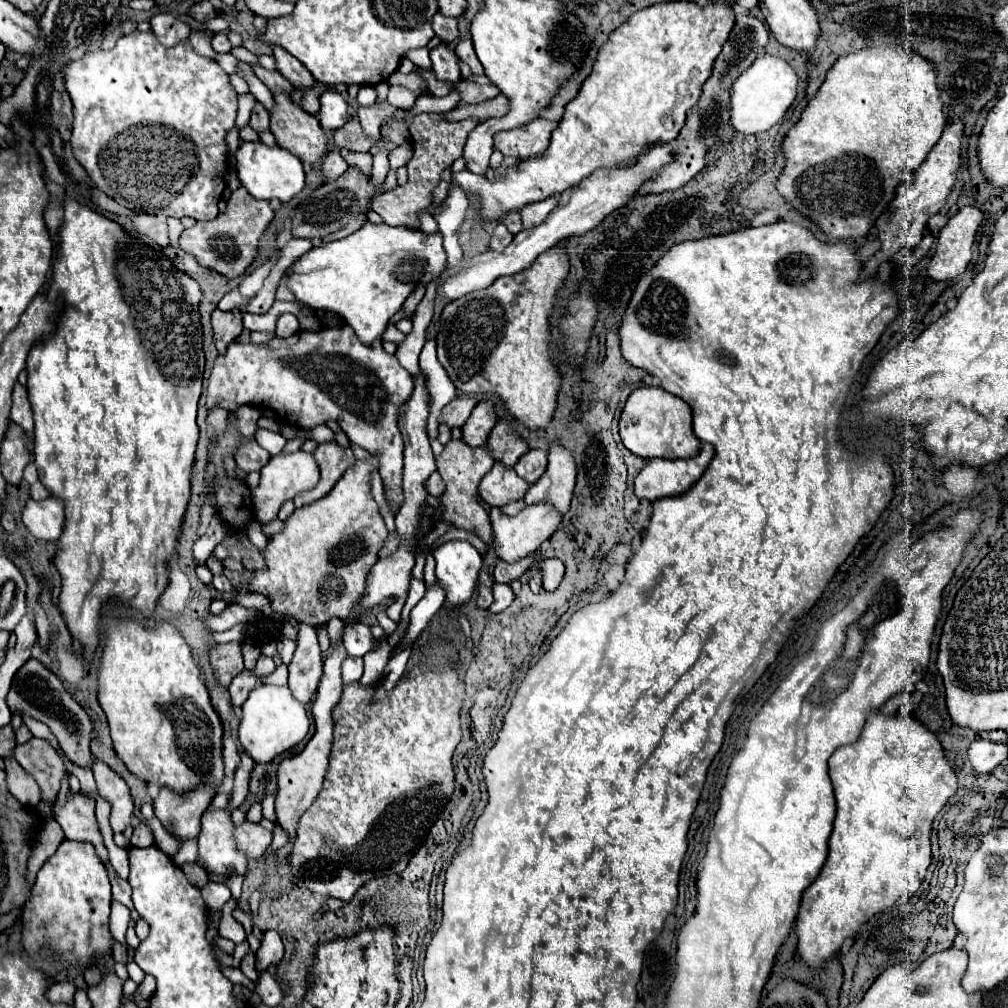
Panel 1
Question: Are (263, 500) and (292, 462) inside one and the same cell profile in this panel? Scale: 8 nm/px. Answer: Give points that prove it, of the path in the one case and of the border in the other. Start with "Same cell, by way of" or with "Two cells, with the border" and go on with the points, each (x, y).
Same cell, by way of (269, 491)

